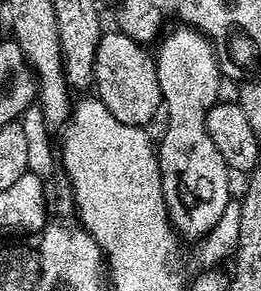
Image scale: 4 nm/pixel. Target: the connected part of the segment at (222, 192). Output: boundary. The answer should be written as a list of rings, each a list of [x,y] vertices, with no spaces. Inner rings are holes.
[[[180,25],[178,29],[171,35],[168,33],[158,43],[160,46],[159,54],[157,50],[157,76],[165,114],[167,110],[167,131],[164,132],[163,139],[158,139],[157,153],[161,188],[169,220],[175,227],[176,234],[184,239],[199,240],[214,228],[217,220],[221,220],[225,208],[233,202],[230,178],[232,175],[223,168],[203,170],[205,115],[221,98],[221,62],[218,57],[215,59],[215,50],[211,47],[214,45],[198,30],[185,25]]]

